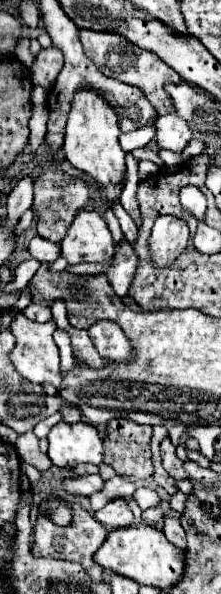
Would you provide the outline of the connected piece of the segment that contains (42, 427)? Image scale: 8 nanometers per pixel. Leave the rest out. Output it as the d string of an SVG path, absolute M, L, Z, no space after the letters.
M56 412L47 419L44 419L43 421L40 421L34 428L33 432L35 435L41 439L46 438L49 431L51 430L51 427L53 425L57 424L59 421L62 420L62 415L60 412Z

